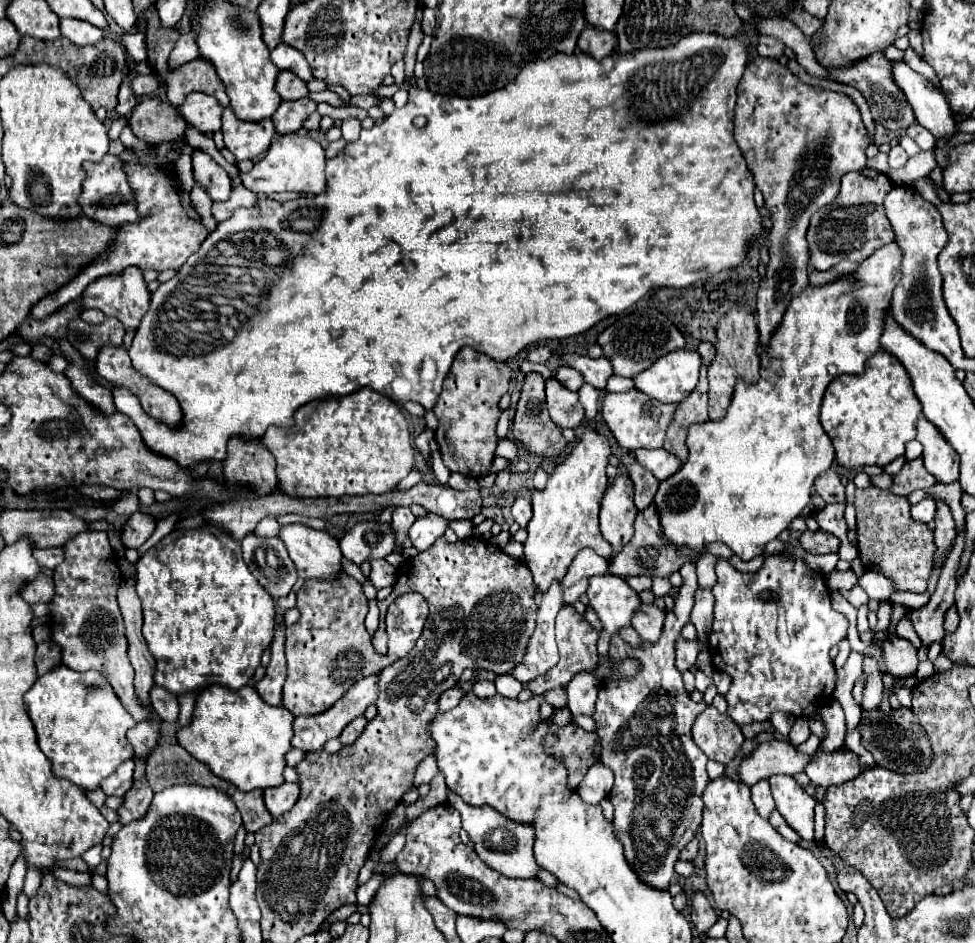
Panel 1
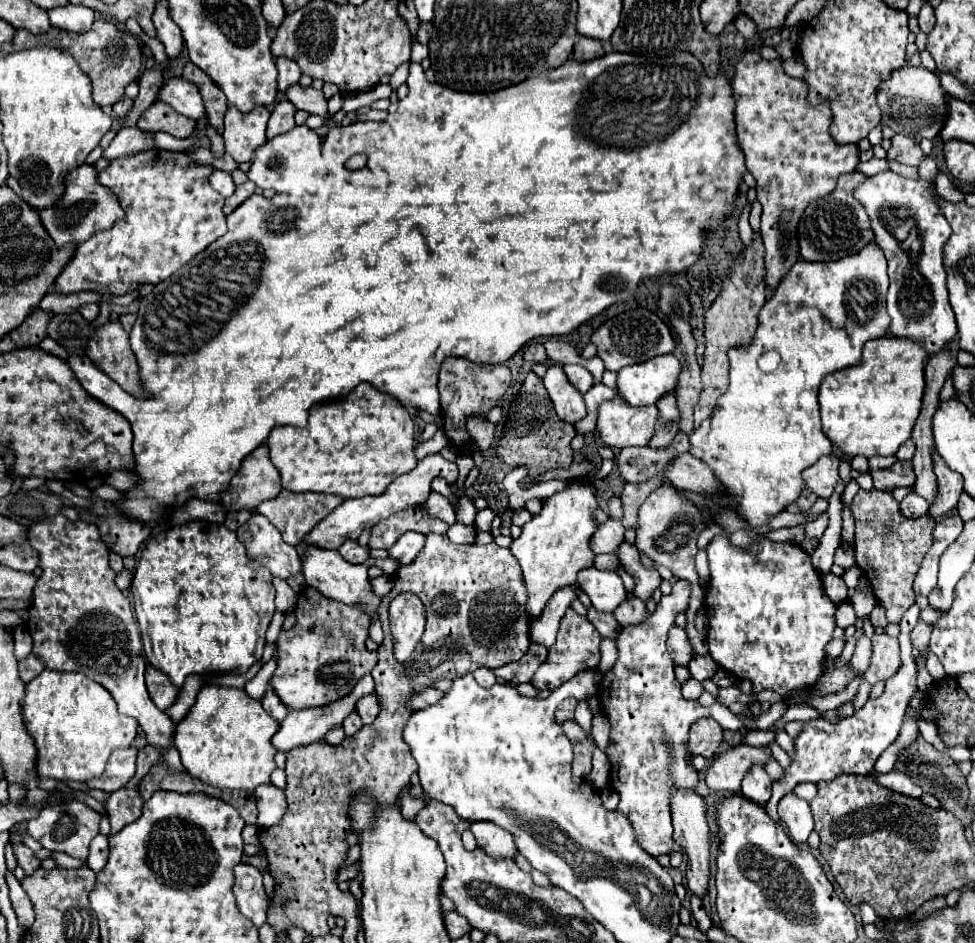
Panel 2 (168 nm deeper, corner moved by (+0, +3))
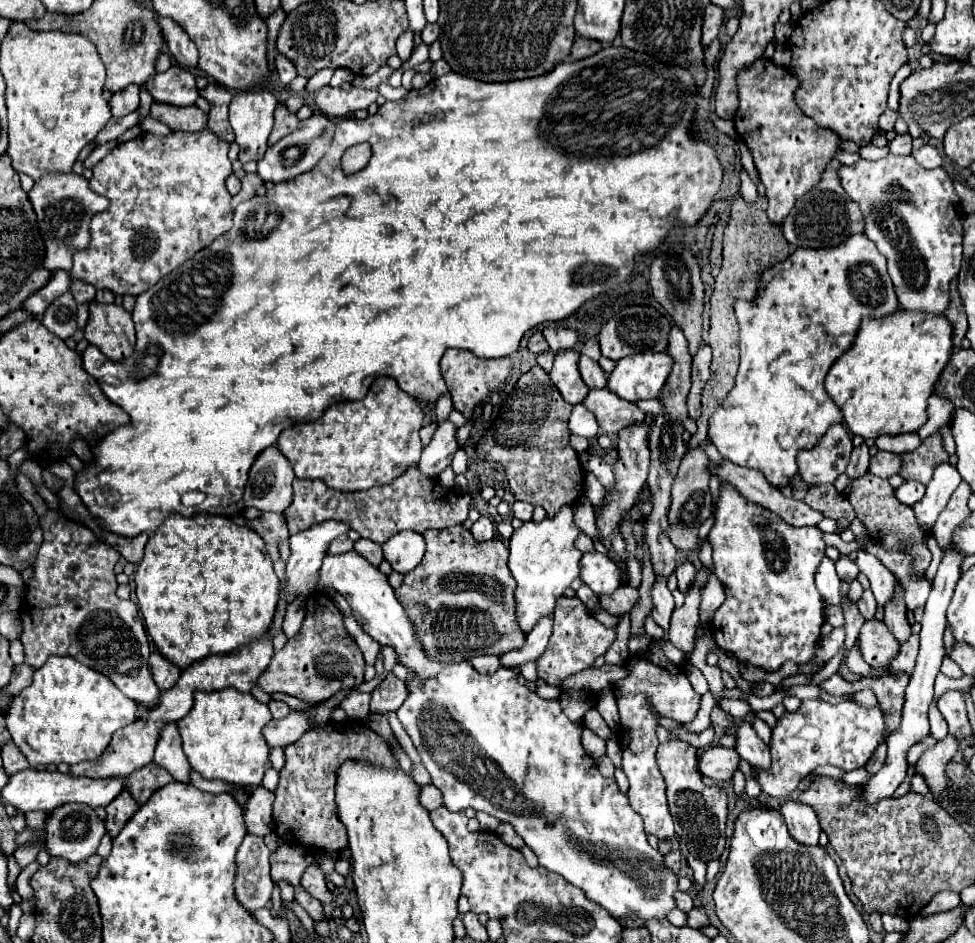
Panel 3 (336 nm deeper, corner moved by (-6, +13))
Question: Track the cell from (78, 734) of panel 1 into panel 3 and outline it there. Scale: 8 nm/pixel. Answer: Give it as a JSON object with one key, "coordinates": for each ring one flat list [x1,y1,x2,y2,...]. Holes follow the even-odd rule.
{"coordinates":[[51,656,39,670,35,670,31,686,13,698,9,710,5,712,5,720,15,746,25,754,31,766,61,762,71,766,83,760,97,760,111,742,113,732,137,720,137,704,133,700,127,700,127,696,123,696,123,692,119,692,119,688,115,688,107,676,75,662,75,658]]}

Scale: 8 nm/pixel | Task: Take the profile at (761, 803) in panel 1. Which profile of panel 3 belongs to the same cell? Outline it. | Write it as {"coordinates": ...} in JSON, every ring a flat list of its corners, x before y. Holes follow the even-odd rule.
{"coordinates":[[745,720,737,726,735,750,737,750,739,756,741,756,743,760,747,760,751,766,767,768,767,766,771,764,769,746,757,736,757,732,753,730,753,726,751,726,749,722,745,722]]}

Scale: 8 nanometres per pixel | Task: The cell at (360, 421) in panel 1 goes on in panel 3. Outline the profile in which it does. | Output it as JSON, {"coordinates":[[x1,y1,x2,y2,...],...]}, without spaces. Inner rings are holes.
{"coordinates":[[381,376,363,400,333,404,319,420,283,430,277,446,291,462,297,478,323,480,329,488,357,492,391,484,407,466,419,462,421,426,423,410,417,400,407,396,393,378]]}

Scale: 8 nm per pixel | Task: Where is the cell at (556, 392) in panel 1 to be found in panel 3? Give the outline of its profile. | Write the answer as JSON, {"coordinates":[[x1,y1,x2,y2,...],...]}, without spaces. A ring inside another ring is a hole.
{"coordinates":[[563,350,555,354,555,364,551,370,551,380,569,404,579,404,585,400,589,388,579,374,579,352]]}

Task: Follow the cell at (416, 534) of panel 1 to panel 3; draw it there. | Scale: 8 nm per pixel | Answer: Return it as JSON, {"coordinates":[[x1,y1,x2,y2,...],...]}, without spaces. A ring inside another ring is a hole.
{"coordinates":[[403,530,383,544,385,560,399,574,413,572,415,566,423,560,423,554,425,554,425,540,421,534,411,530]]}

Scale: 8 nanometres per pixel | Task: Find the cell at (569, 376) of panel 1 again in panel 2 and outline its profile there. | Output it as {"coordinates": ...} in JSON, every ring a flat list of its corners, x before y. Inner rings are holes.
{"coordinates":[[565,364,563,370,565,370,565,376,569,378,569,382,571,382,581,394,585,394,585,392,593,386,593,376,591,376,583,366,579,366,579,364]]}

